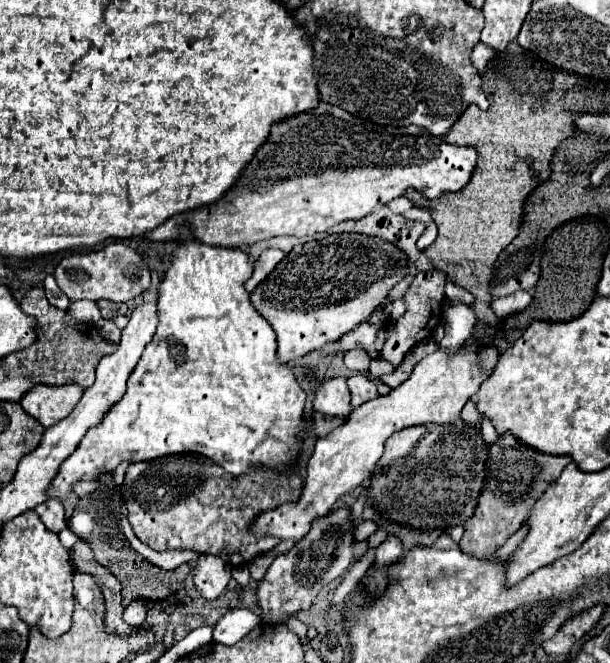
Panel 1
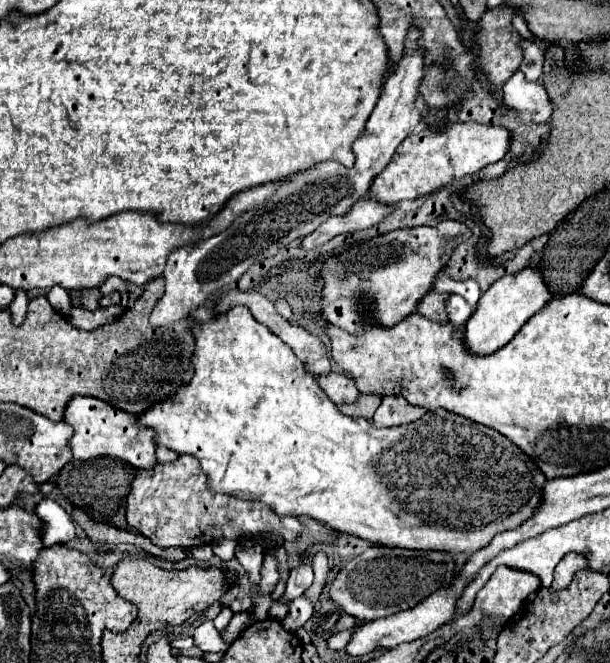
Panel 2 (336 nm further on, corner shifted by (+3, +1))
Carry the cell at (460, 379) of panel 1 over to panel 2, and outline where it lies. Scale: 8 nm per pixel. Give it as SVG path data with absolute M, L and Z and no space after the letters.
M526 267L526 271L518 271L516 275L504 275L502 279L494 281L488 291L482 293L474 315L466 323L466 345L476 355L490 355L504 347L520 327L538 313L548 301L552 299L552 291L546 287L540 271Z

